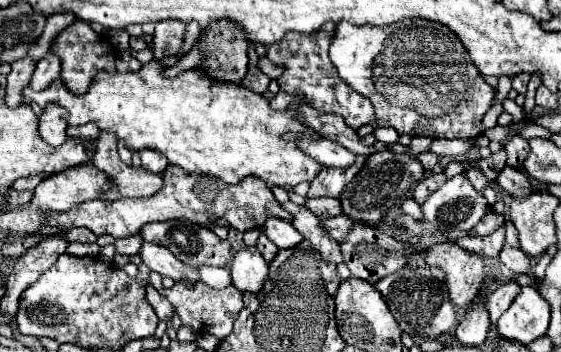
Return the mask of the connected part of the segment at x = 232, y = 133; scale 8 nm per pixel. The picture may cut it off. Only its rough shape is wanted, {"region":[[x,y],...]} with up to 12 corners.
{"region":[[197,69],[25,87],[187,173],[291,189],[323,169],[293,109]]}

